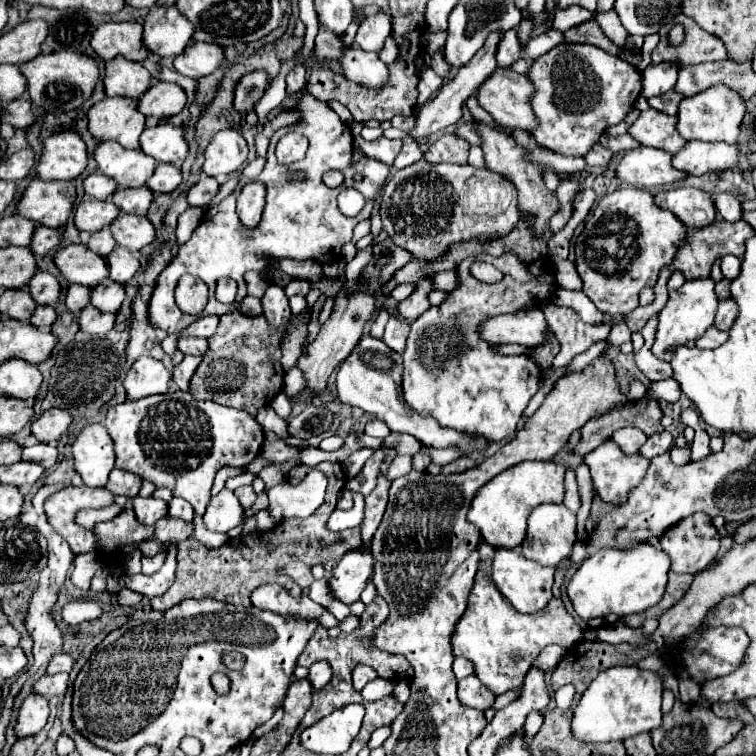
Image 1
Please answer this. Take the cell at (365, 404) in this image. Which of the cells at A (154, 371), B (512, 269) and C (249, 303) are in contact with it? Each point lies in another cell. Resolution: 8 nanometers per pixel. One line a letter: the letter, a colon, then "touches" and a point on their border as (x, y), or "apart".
A: apart
B: touches (431, 415)
C: apart

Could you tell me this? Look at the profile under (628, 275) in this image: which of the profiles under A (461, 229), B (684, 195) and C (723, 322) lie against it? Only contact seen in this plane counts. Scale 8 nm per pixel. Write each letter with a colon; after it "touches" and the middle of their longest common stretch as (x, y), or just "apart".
A: apart
B: touches (670, 211)
C: apart

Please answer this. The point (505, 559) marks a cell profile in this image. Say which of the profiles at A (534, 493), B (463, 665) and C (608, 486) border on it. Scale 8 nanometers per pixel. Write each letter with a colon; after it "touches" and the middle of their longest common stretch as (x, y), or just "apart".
A: touches (507, 549)
B: apart
C: apart

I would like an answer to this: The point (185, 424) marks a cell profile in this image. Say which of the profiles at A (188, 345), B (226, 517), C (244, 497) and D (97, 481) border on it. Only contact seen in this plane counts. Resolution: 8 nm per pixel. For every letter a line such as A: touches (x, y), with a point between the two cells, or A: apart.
A: apart
B: touches (206, 506)
C: apart
D: touches (112, 441)

